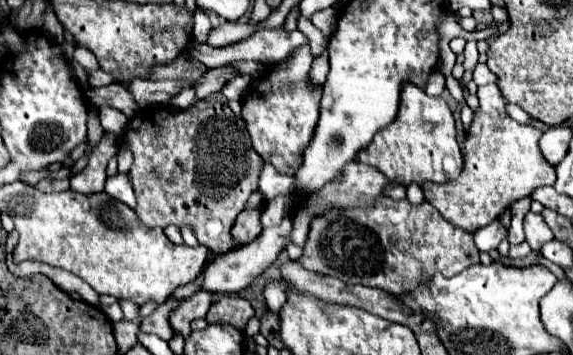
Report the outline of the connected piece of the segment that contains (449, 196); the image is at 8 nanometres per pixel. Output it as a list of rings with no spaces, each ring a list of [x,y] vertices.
[[[497,85],[479,87],[477,97],[479,97],[479,109],[473,115],[473,123],[471,123],[469,131],[465,133],[465,141],[463,141],[465,167],[463,167],[461,175],[447,183],[433,183],[433,181],[421,183],[425,201],[429,201],[443,215],[443,219],[447,219],[449,223],[453,223],[469,233],[497,221],[501,217],[501,213],[511,207],[513,201],[529,197],[541,185],[553,185],[555,177],[557,177],[555,167],[543,157],[543,153],[539,149],[539,139],[541,139],[543,131],[533,125],[521,125],[521,123],[513,121],[505,111],[507,103],[501,97],[501,91]]]

